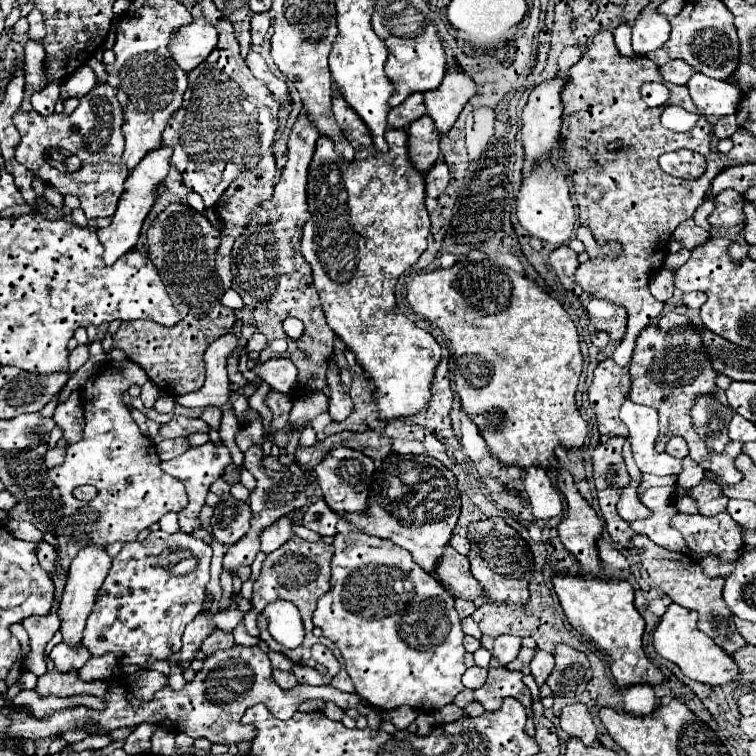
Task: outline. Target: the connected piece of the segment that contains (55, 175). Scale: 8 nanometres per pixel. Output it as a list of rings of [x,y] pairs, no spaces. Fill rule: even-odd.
[[[108,82],[96,84],[86,96],[80,98],[80,106],[72,114],[54,112],[50,116],[42,116],[36,110],[18,110],[12,120],[22,136],[20,144],[16,146],[16,160],[20,164],[24,164],[36,178],[42,178],[60,194],[76,196],[88,220],[114,216],[118,200],[124,194],[124,180],[128,178],[128,168],[120,164],[120,156],[124,152],[124,134],[122,108],[116,100],[116,88],[112,88]],[[92,128],[94,134],[88,134]],[[48,146],[78,156],[82,162],[80,170],[68,174],[50,166],[44,158]]]

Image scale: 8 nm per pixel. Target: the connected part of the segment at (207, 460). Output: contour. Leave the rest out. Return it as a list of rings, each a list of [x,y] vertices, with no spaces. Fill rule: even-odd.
[[[208,442],[208,444],[204,444],[204,446],[190,448],[190,450],[186,450],[184,454],[180,454],[180,456],[176,456],[176,458],[172,458],[172,460],[160,462],[160,468],[162,468],[166,474],[178,478],[178,480],[186,486],[186,492],[188,492],[188,506],[178,514],[178,524],[180,524],[180,530],[182,530],[182,532],[192,532],[194,528],[200,526],[198,520],[196,520],[196,516],[198,516],[198,512],[200,512],[200,508],[202,508],[202,504],[204,504],[204,498],[206,498],[206,494],[208,494],[208,488],[210,488],[210,484],[212,484],[214,480],[218,480],[218,478],[224,474],[224,468],[226,468],[230,462],[232,462],[232,458],[230,458],[228,448],[226,448],[224,444],[212,444],[212,442]]]

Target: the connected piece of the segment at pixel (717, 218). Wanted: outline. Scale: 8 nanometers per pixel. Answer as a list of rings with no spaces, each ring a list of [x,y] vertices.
[[[722,190],[718,196],[714,196],[714,212],[708,216],[708,222],[718,228],[730,228],[736,224],[746,222],[746,216],[742,212],[744,196],[734,190]]]

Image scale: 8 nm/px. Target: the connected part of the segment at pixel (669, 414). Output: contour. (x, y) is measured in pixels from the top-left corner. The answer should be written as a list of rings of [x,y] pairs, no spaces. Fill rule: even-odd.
[[[648,324],[636,338],[636,348],[630,362],[630,376],[632,376],[630,398],[636,404],[646,404],[656,408],[660,414],[660,434],[656,438],[658,452],[666,448],[666,442],[672,436],[682,436],[688,442],[692,460],[700,462],[700,466],[706,472],[712,472],[720,484],[730,486],[742,482],[744,476],[734,466],[736,456],[742,453],[742,443],[730,441],[722,454],[708,452],[690,422],[690,410],[696,404],[696,396],[716,396],[718,372],[712,368],[708,360],[700,332],[686,326],[674,328],[672,332],[664,332],[658,326]]]

